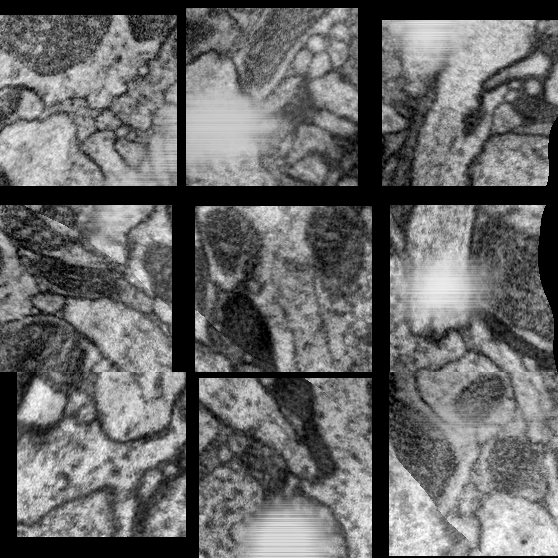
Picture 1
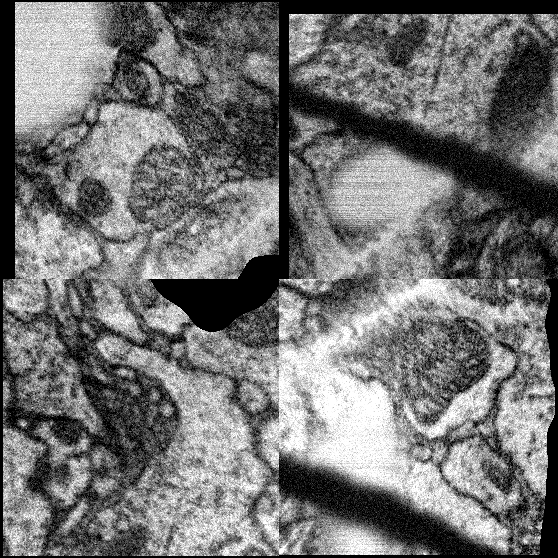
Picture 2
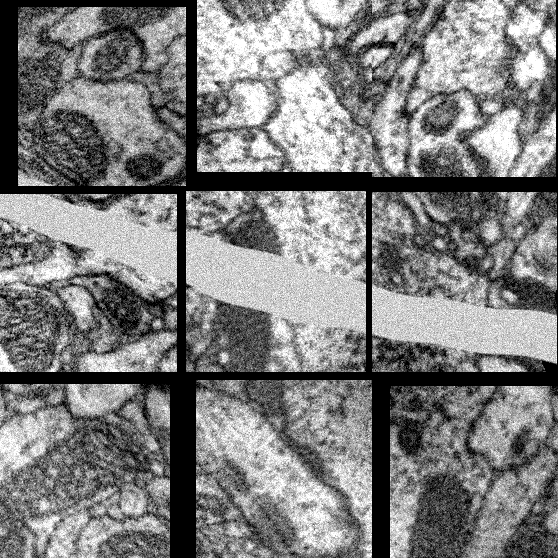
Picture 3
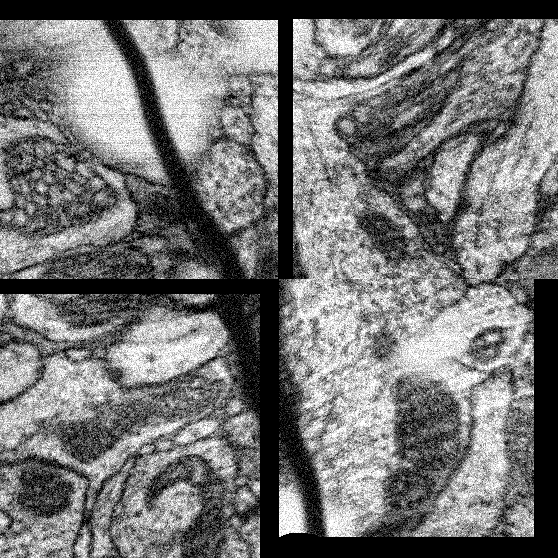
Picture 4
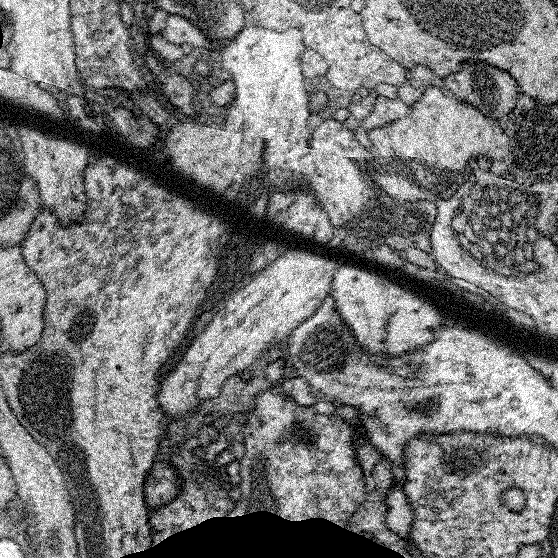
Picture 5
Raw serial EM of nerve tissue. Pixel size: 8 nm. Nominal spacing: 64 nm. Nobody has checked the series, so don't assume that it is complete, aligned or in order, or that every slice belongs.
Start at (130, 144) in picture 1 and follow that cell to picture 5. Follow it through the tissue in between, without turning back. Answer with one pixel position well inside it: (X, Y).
(358, 110)

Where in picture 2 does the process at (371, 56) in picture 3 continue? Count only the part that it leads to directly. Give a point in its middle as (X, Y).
(122, 373)

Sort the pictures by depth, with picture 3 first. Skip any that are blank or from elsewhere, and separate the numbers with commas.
3, 2, 4, 5, 1

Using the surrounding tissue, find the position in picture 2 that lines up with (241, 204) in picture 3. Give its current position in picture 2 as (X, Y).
(544, 23)

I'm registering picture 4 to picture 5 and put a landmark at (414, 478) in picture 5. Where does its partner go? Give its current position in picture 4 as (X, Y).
(79, 513)

